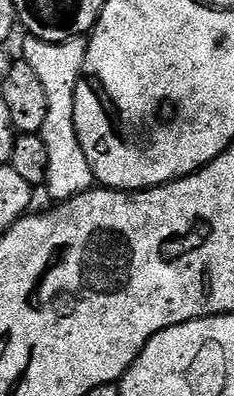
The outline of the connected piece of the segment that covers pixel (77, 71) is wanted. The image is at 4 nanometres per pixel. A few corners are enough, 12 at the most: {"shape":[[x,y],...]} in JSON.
{"shape":[[27,36],[20,53],[44,83],[44,189],[70,201],[96,185],[74,118],[88,41]]}

